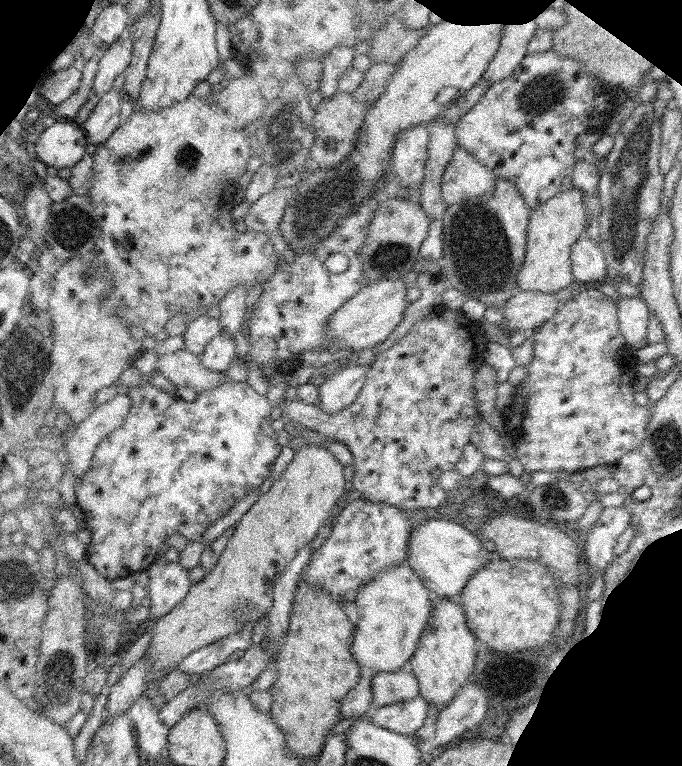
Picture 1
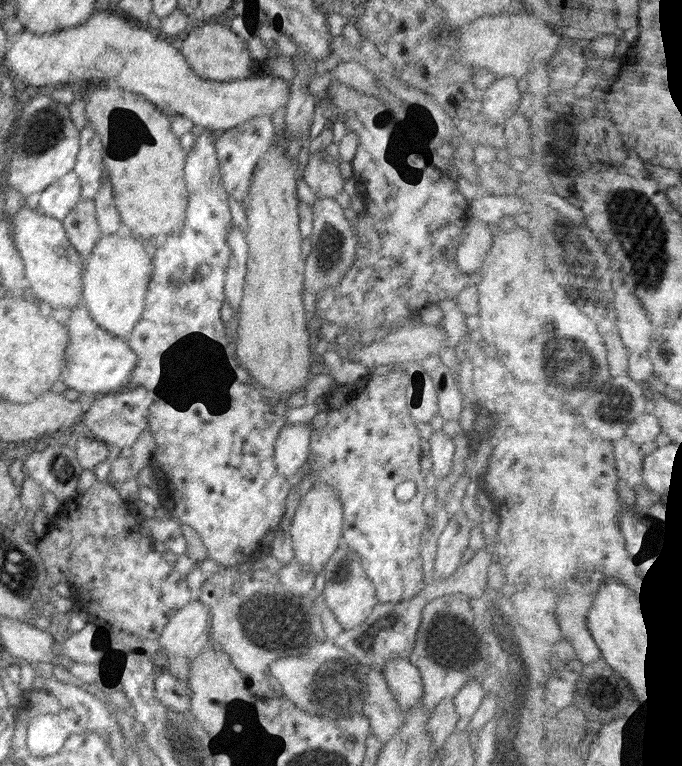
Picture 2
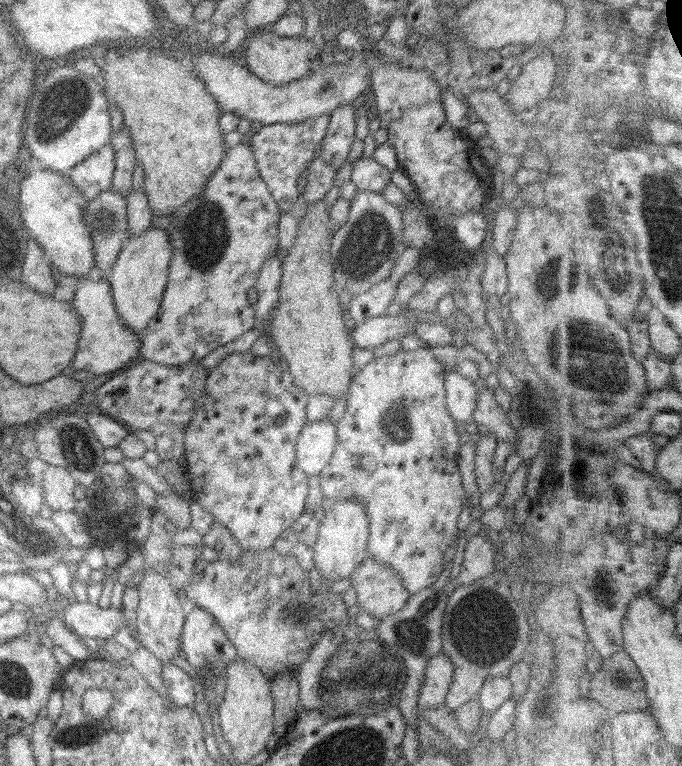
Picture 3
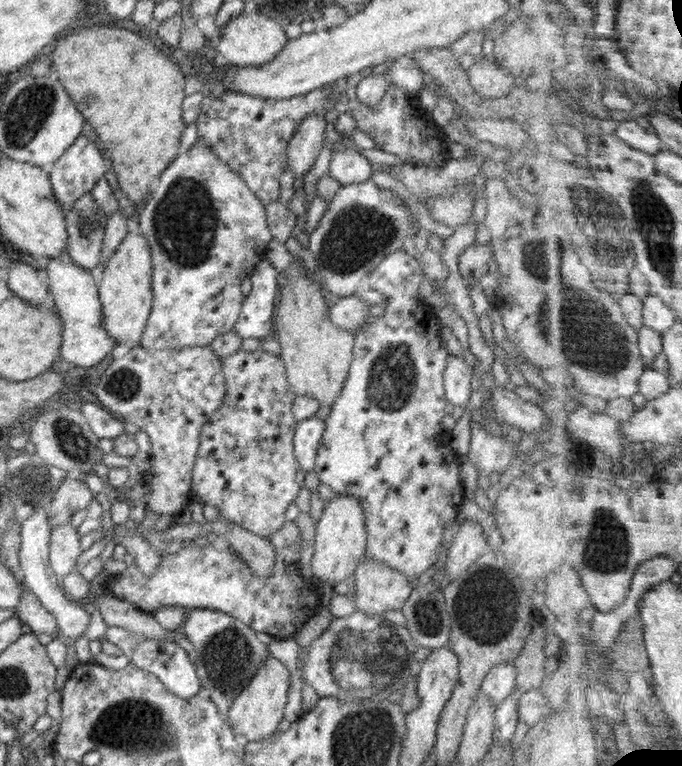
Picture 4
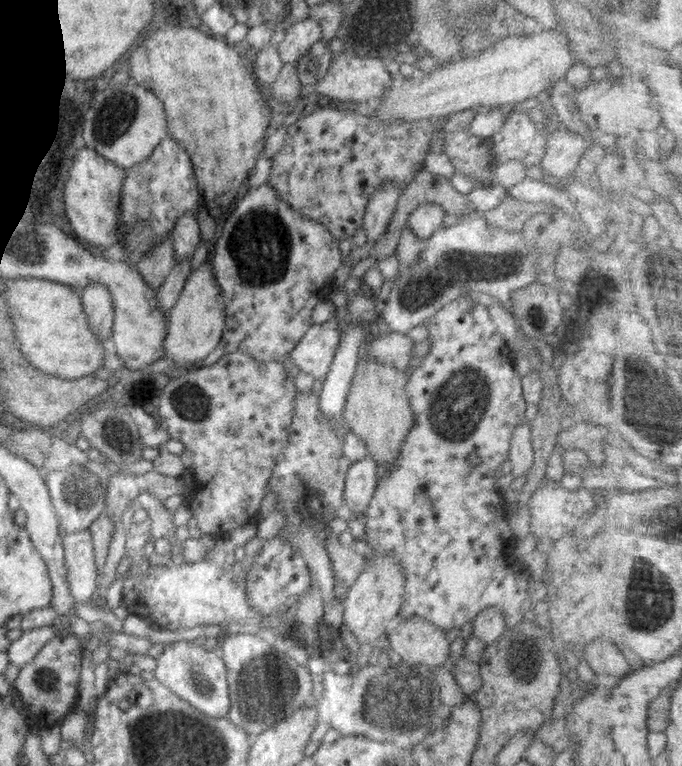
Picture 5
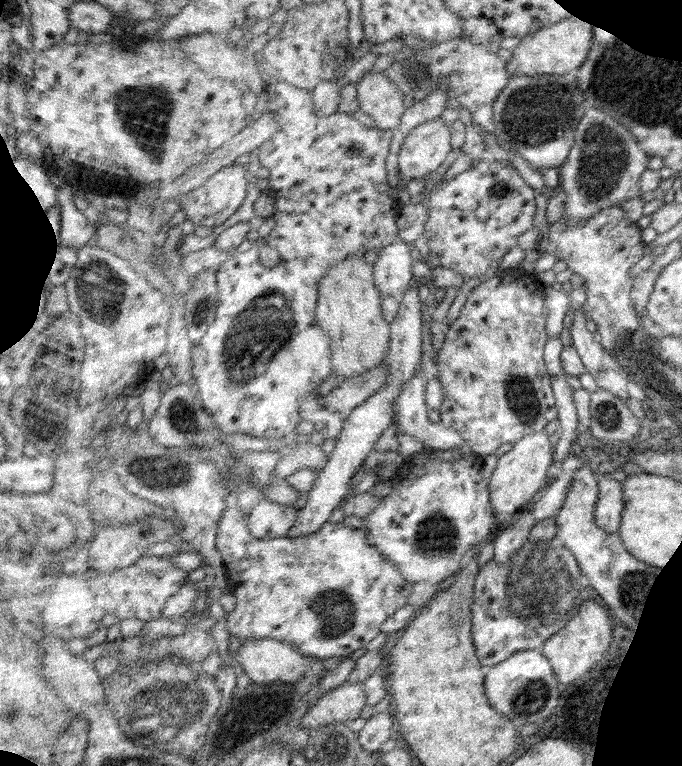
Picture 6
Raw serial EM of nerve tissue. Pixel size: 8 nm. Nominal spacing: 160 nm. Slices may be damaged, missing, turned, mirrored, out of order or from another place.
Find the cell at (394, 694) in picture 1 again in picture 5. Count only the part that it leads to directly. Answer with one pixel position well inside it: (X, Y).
(156, 265)

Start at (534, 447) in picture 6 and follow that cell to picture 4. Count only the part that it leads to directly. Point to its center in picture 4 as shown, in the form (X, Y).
(125, 291)

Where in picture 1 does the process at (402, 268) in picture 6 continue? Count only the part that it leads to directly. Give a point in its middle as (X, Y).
(337, 391)

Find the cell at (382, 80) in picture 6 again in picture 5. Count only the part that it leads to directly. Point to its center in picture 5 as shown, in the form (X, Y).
(420, 644)

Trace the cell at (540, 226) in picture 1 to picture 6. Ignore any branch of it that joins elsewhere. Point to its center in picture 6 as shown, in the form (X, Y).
(556, 50)

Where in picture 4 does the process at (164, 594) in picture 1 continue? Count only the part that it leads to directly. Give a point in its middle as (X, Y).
(348, 168)

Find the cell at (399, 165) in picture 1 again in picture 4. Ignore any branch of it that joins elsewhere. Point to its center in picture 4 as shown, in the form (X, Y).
(439, 674)

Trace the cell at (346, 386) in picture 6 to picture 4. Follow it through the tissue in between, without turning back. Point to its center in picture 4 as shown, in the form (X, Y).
(350, 313)

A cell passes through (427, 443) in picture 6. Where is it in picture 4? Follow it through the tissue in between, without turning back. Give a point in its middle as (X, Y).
(254, 321)

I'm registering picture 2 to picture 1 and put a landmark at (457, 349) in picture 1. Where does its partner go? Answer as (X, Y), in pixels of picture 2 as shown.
(228, 533)

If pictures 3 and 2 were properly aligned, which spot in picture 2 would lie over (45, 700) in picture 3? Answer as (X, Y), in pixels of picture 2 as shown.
(1, 726)

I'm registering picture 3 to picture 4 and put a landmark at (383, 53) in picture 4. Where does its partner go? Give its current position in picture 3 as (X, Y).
(418, 71)

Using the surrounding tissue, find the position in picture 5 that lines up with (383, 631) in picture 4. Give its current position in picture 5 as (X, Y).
(417, 670)

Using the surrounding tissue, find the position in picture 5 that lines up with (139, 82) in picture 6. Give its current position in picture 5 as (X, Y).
(663, 626)

